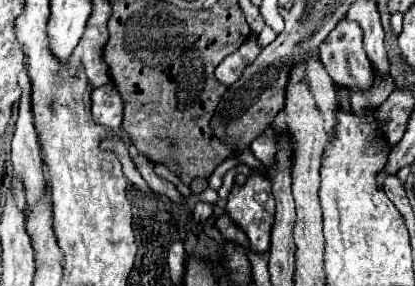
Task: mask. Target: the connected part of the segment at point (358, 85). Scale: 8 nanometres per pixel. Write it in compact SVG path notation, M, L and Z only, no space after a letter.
M340 20L336 24L336 28L326 36L326 40L322 40L322 44L318 46L320 50L320 60L322 64L326 64L326 72L330 72L330 78L336 84L344 84L352 90L370 90L374 84L374 72L372 72L372 64L362 48L362 28L358 28L358 24L350 22L350 20Z

